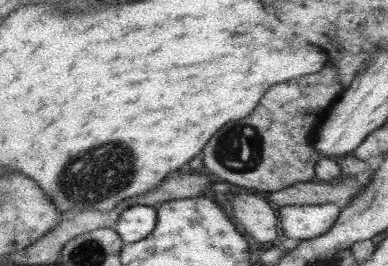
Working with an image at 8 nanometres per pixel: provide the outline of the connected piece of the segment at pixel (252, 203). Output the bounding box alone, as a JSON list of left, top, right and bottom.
[227,194,280,242]

